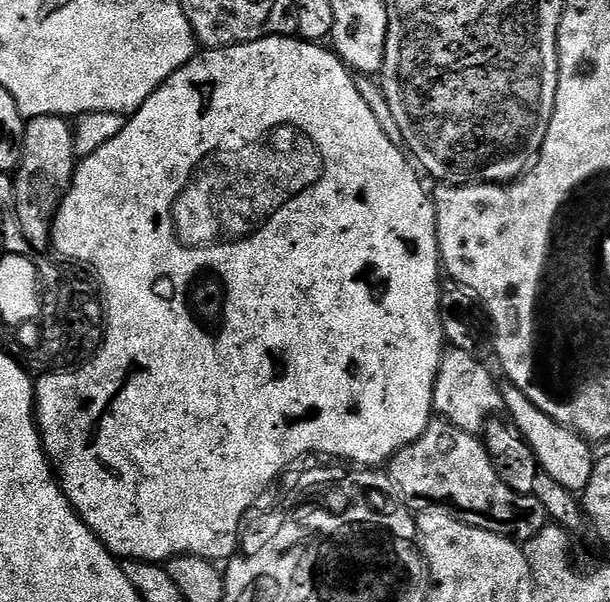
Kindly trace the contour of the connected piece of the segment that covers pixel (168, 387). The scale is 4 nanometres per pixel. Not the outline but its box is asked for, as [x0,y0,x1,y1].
[35,36,446,562]

